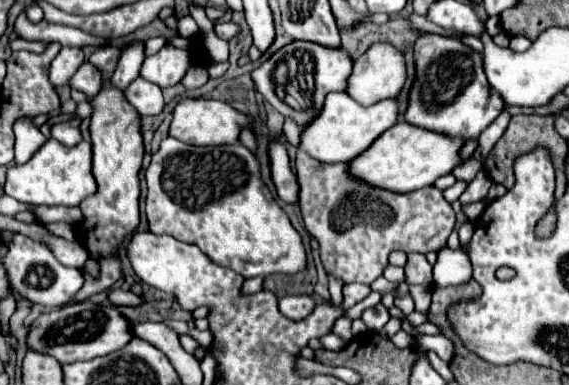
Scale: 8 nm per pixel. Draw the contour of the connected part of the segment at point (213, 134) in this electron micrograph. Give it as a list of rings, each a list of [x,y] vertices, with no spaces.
[[[181,99],[173,109],[173,121],[169,127],[169,135],[191,143],[191,145],[221,145],[221,143],[235,143],[239,137],[239,127],[249,125],[249,117],[237,113],[227,103],[215,99]]]

